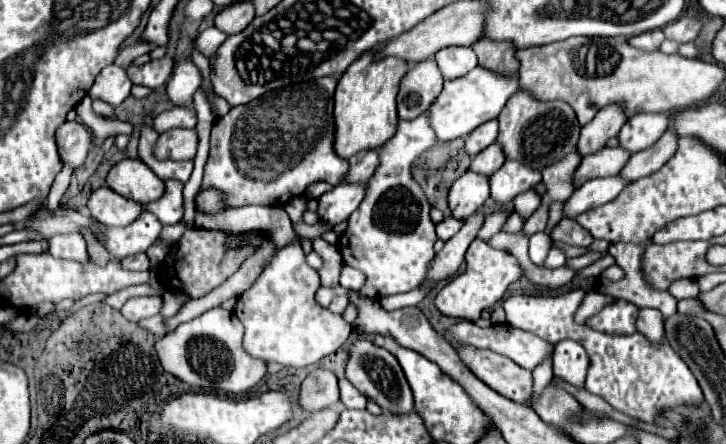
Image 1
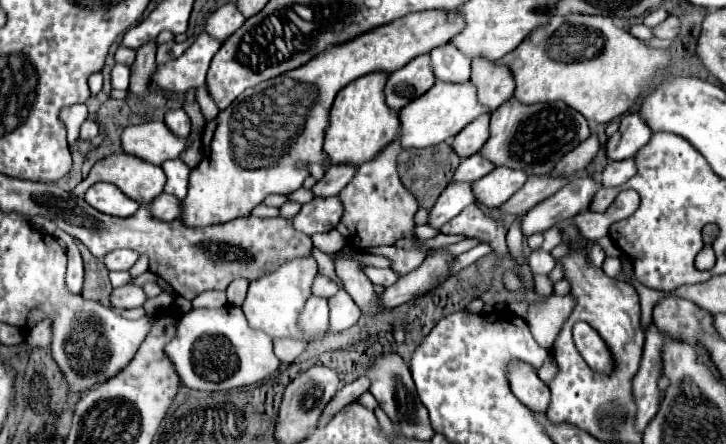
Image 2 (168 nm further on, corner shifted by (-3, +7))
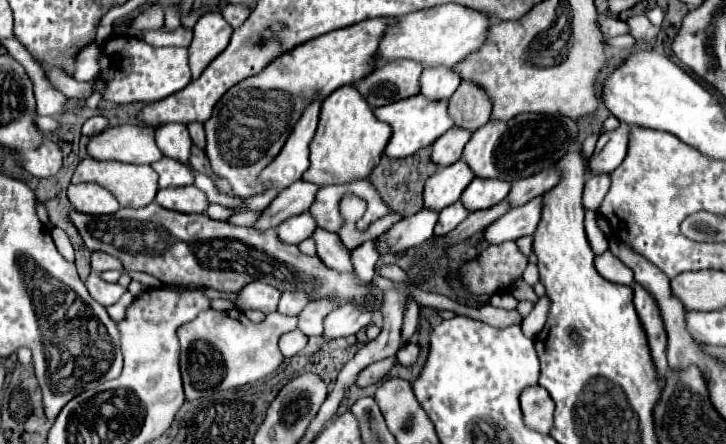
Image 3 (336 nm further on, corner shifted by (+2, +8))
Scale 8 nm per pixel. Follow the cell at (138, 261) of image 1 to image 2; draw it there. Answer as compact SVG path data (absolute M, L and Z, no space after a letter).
M119 249L119 251L111 251L109 255L105 255L103 263L109 271L127 271L131 269L131 265L139 259L139 255L135 251L129 249Z

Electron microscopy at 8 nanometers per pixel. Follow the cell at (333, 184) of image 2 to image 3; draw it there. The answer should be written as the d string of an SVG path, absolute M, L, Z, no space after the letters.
M298 180L294 184L290 184L288 188L284 188L280 192L280 196L264 210L264 214L256 220L256 228L258 230L266 230L270 226L278 226L284 222L284 218L296 216L300 212L310 210L316 192L320 190L320 186L306 182L306 180Z

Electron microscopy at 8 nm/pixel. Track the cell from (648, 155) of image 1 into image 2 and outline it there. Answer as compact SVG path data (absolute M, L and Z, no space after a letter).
M633 159L609 163L601 173L601 183L603 183L603 187L619 187L627 179L631 179L633 173L635 173L635 161Z

